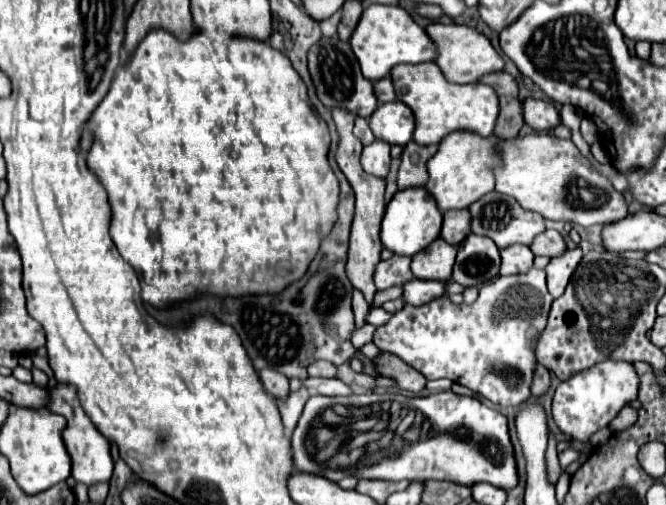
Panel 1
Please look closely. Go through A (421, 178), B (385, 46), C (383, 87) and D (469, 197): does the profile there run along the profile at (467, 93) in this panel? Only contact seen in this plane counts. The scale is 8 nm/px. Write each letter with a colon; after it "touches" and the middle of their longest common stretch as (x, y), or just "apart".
A: touches (423, 145)
B: touches (408, 63)
C: touches (393, 87)
D: touches (465, 130)

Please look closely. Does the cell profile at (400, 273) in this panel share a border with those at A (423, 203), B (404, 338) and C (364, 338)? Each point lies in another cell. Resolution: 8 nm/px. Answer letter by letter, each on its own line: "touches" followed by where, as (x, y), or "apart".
A: touches (402, 255)
B: apart
C: apart

